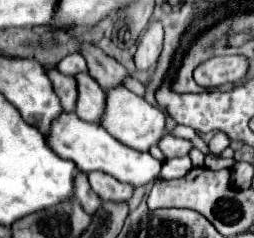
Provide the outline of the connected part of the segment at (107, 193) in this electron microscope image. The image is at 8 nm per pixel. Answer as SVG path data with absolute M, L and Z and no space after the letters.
M90 171L88 179L90 179L94 193L104 201L128 201L132 197L132 185L120 183L118 179L110 177L108 173Z

